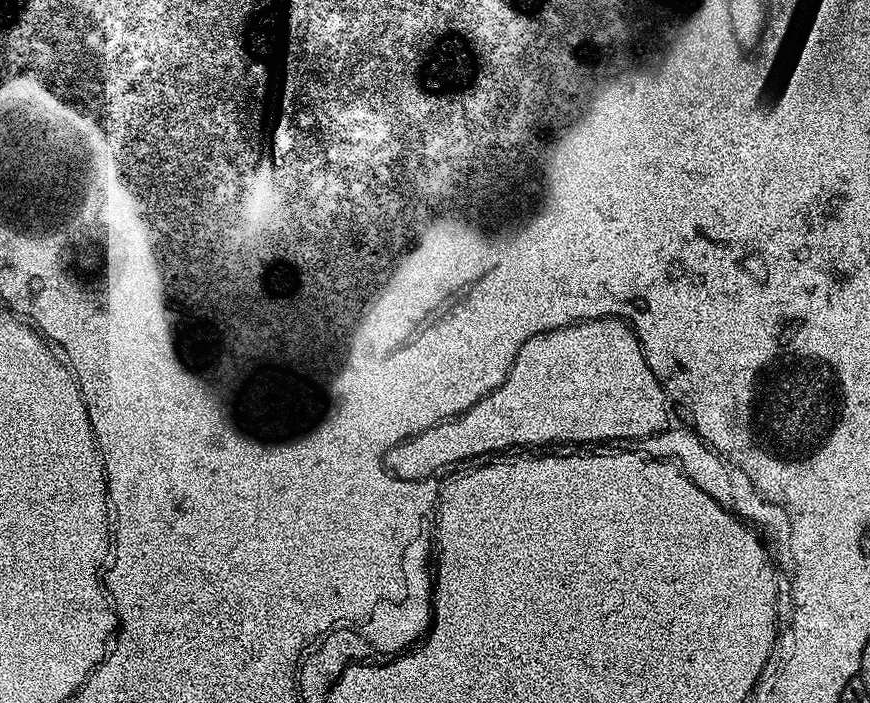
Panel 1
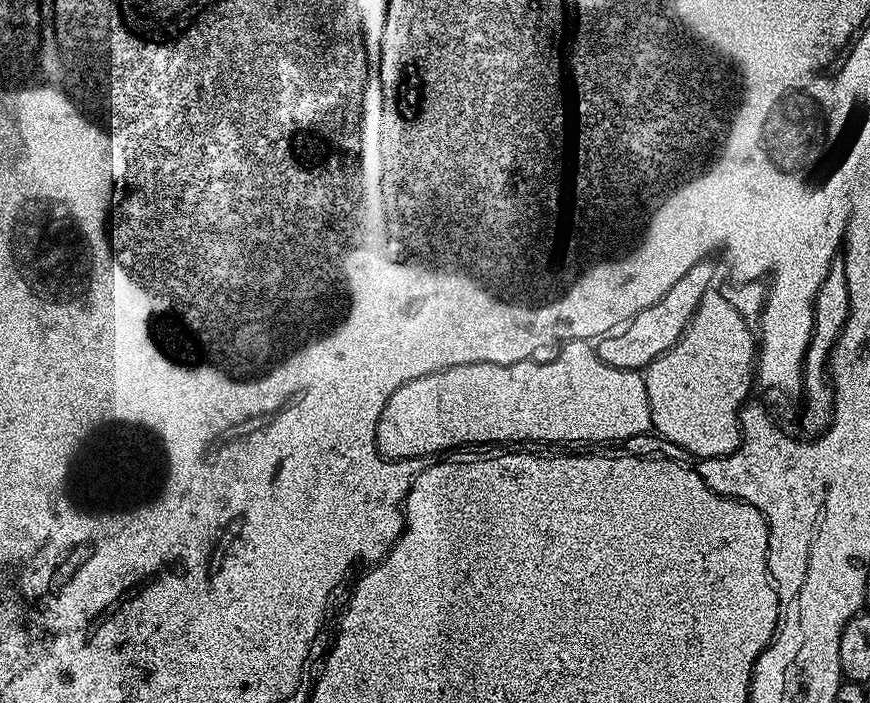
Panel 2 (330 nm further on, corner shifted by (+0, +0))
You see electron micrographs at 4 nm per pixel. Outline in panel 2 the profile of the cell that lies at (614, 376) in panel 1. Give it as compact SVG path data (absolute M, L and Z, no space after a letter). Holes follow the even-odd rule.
M583 340L565 343L555 353L553 360L545 364L535 364L532 358L522 358L513 364L454 364L443 368L440 372L425 372L424 375L405 380L400 387L393 388L386 406L382 406L382 414L376 427L376 449L385 460L415 460L432 458L435 452L448 452L451 448L460 448L463 444L508 444L504 446L520 446L523 440L541 440L544 444L608 444L623 442L635 436L644 436L653 431L651 422L650 402L647 400L647 388L644 376L639 371L615 369L614 366L596 356L595 347Z

